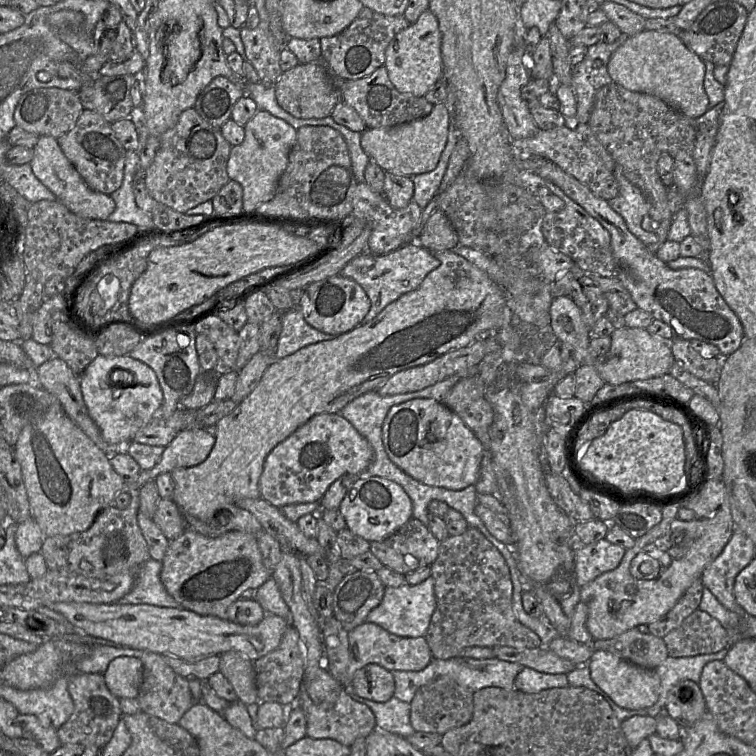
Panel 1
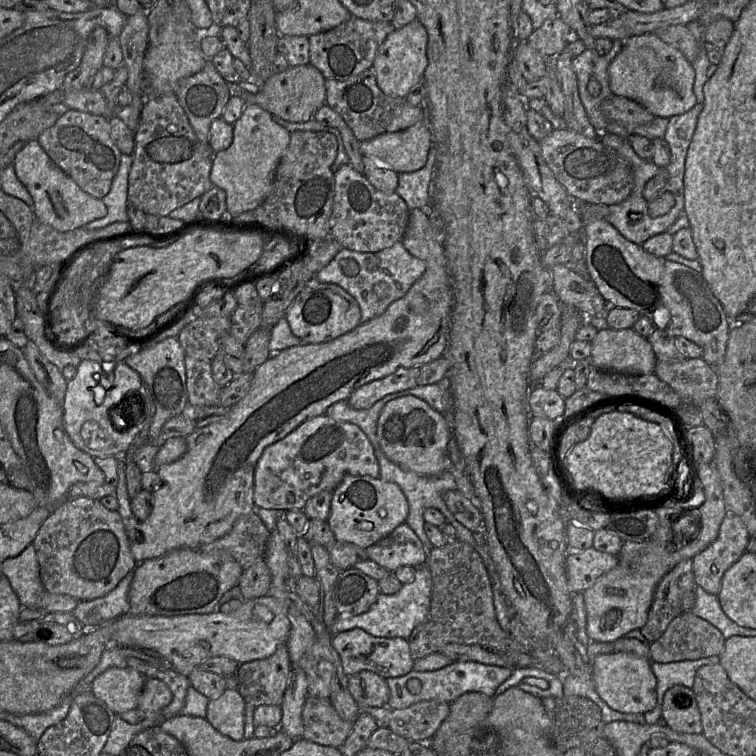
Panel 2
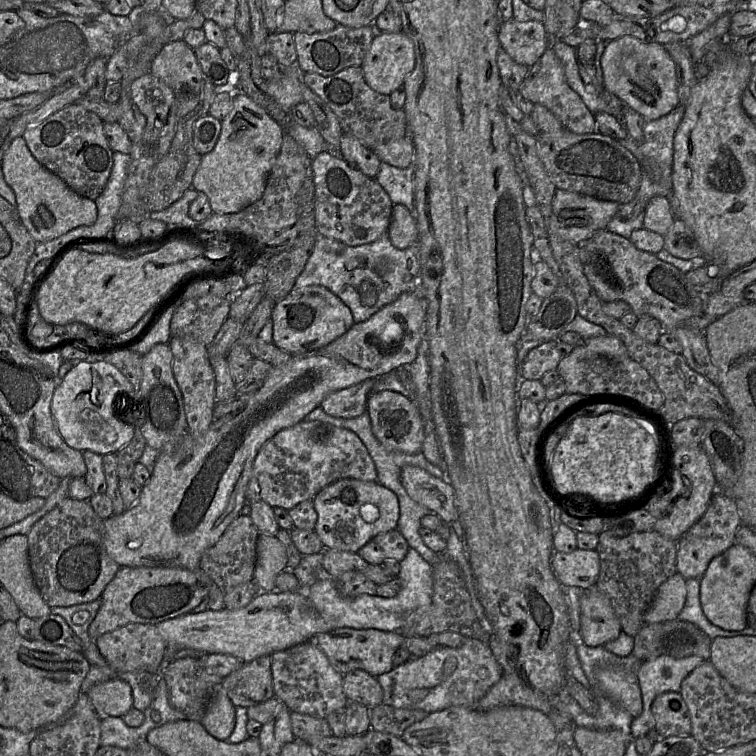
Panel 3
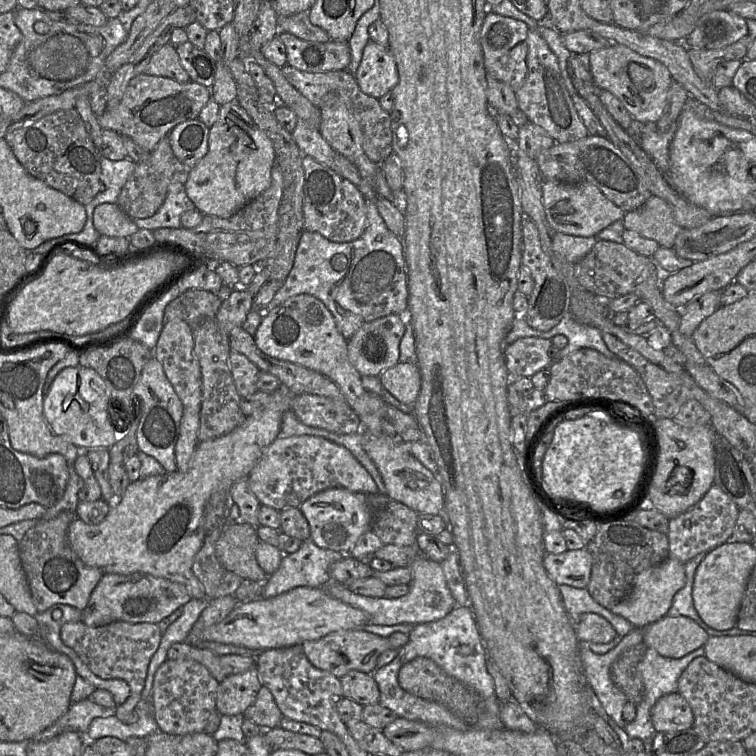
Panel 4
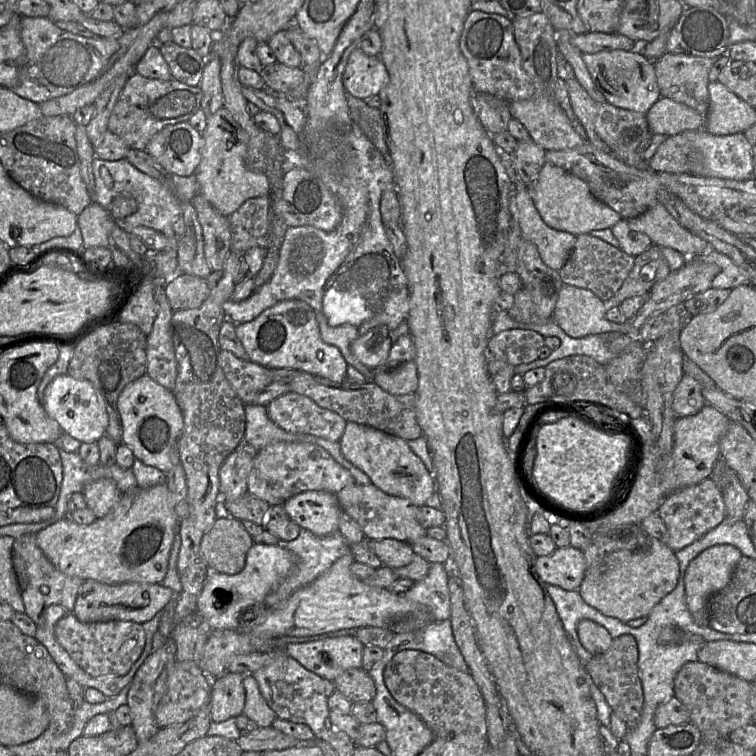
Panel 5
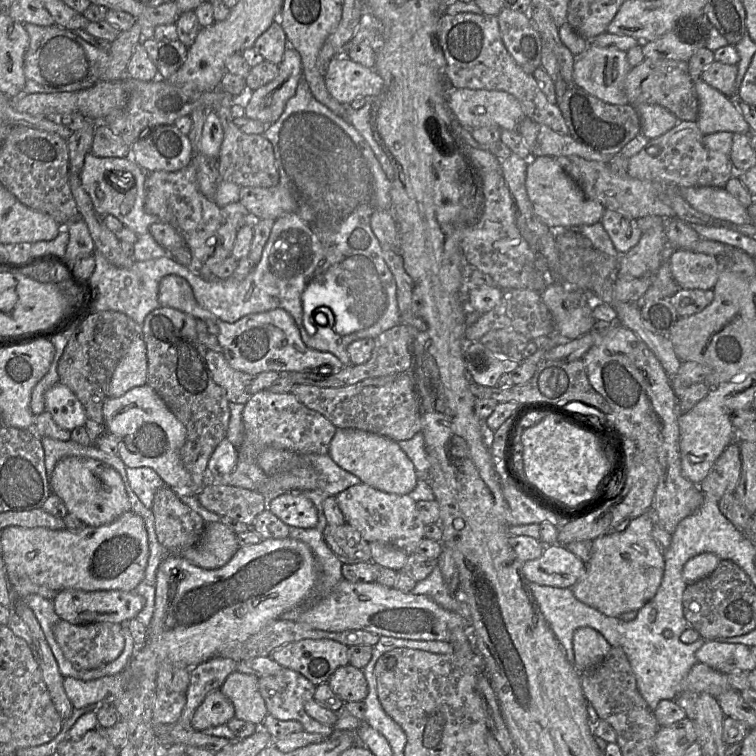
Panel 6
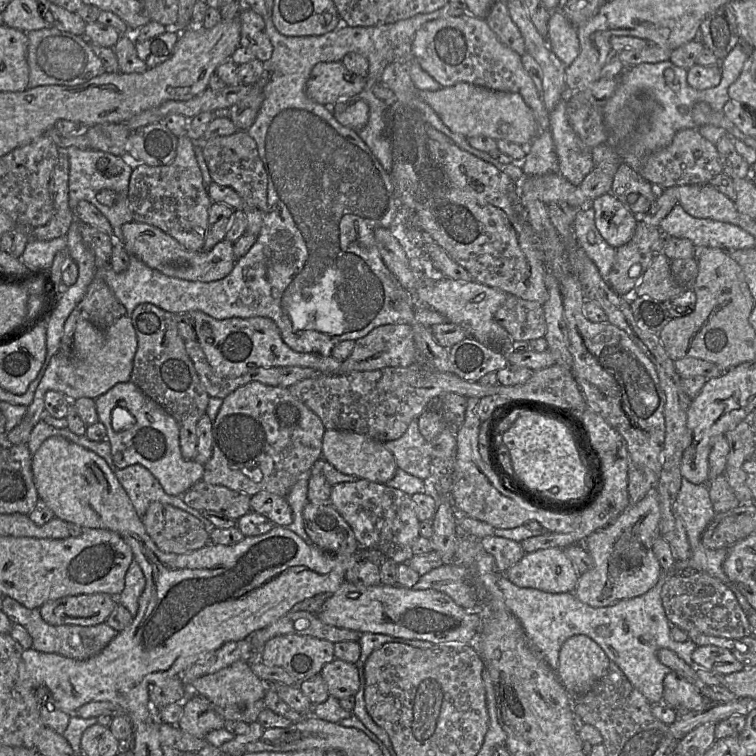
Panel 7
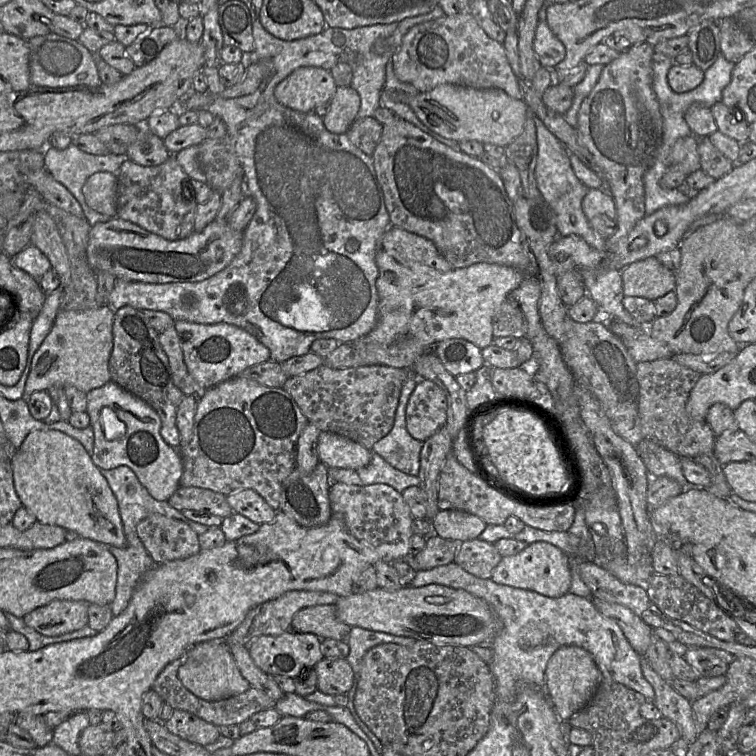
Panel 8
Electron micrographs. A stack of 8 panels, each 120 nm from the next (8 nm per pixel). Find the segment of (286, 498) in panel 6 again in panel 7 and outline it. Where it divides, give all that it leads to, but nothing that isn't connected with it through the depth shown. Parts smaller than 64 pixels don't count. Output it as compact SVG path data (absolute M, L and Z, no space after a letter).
M259 492L251 496L250 509L267 517L276 526L287 527L293 522L292 509L285 497Z

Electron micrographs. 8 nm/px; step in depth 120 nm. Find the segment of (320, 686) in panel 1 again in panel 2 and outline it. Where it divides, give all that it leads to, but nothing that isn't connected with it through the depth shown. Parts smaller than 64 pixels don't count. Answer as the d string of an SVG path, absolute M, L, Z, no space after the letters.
M308 697L302 711L302 738L340 748L349 736L353 721L343 720L330 698Z

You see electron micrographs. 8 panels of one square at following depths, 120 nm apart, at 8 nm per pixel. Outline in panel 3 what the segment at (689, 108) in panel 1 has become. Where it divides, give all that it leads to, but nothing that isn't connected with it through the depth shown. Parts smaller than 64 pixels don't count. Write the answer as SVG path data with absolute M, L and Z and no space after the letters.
M632 36L608 41L601 57L605 89L646 121L657 120L679 105L675 63L664 45Z

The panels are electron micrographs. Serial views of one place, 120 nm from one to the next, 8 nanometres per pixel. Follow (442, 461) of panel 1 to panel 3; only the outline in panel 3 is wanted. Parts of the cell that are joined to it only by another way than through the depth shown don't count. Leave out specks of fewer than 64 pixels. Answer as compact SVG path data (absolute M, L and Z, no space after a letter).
M393 391L371 393L367 400L373 434L386 448L405 454L420 453L425 438L424 421L413 397Z

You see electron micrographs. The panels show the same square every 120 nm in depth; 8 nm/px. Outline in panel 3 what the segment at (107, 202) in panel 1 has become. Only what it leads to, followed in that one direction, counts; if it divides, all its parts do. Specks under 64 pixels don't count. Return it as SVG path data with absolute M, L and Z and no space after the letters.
M22 136L13 139L4 151L1 168L6 183L15 193L20 219L37 243L52 240L80 226L92 225L97 220L95 200L80 196L59 176L42 166Z

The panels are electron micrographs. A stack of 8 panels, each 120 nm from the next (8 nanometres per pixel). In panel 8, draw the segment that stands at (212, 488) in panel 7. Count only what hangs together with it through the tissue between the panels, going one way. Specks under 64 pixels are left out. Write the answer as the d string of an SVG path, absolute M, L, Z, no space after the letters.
M179 487L167 500L178 511L195 510L226 518L233 512L223 494L199 487Z

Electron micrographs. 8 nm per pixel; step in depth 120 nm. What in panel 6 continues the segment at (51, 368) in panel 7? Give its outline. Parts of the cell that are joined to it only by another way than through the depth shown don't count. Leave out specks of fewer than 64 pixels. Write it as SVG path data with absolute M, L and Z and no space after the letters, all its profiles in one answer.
M141 335L131 341L129 348L119 361L108 387L108 398L124 395L134 387L147 384L147 352Z

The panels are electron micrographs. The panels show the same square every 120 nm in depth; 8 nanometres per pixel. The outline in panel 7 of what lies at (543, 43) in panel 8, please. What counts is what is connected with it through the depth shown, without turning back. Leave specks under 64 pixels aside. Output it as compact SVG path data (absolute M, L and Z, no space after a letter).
M561 9L551 13L546 42L565 65L570 65L580 53L577 29L566 19Z

